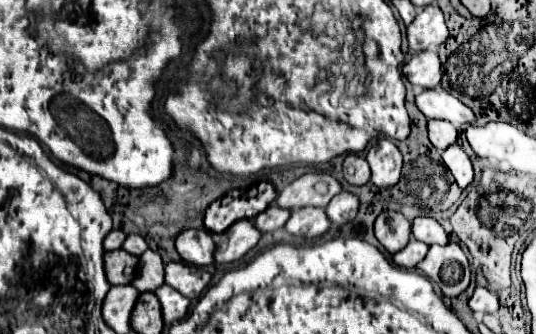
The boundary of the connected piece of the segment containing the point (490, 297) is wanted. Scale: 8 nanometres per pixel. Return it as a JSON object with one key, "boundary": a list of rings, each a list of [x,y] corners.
{"boundary":[[[477,287],[473,297],[469,299],[469,307],[473,309],[475,315],[485,315],[485,313],[497,313],[499,309],[499,299],[493,291],[485,287]]]}

